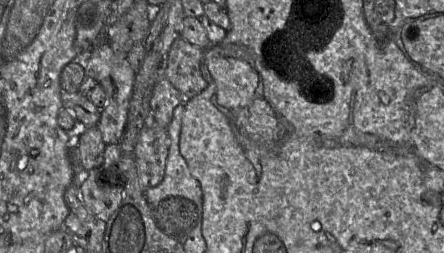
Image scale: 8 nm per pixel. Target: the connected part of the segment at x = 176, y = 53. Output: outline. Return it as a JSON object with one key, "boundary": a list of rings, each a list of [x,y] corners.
{"boundary":[[[178,38],[168,52],[165,77],[186,100],[200,94],[208,86],[202,75],[205,50]]]}

